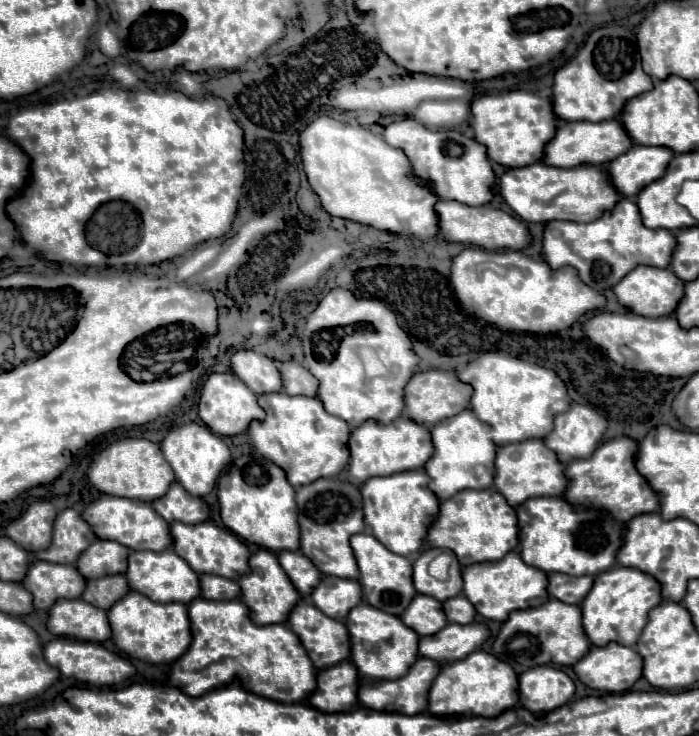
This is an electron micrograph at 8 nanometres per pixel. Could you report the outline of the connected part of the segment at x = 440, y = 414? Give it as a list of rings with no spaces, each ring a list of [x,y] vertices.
[[[419,371],[405,385],[405,415],[423,425],[435,425],[447,417],[453,417],[469,407],[469,399],[473,395],[471,385],[465,385],[453,371]]]

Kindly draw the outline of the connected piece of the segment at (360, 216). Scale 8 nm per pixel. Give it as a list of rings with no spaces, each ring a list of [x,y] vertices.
[[[323,115],[299,135],[299,143],[309,185],[329,215],[397,235],[437,237],[441,233],[433,209],[439,197],[413,173],[405,153],[385,143],[381,135]]]

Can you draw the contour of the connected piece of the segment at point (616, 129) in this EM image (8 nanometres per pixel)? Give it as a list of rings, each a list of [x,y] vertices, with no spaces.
[[[609,119],[601,123],[589,123],[589,121],[561,123],[553,141],[549,141],[545,147],[545,163],[553,167],[577,167],[581,163],[607,165],[609,161],[625,153],[631,145],[633,145],[633,139],[627,135],[619,119]]]

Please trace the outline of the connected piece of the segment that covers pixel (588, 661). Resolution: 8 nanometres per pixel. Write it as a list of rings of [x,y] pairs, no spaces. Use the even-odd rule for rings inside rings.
[[[611,641],[605,647],[591,647],[575,665],[577,677],[591,689],[621,693],[641,677],[643,657],[631,647]]]

